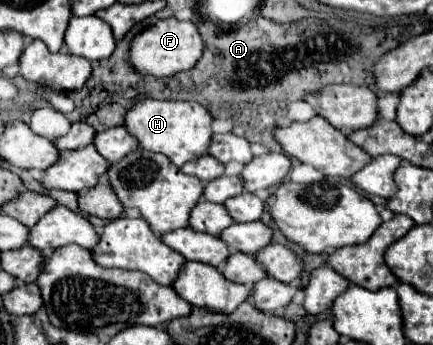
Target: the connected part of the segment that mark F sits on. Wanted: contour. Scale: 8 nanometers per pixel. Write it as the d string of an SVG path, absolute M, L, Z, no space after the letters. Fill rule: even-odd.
M160 19L156 25L144 29L140 35L132 39L128 61L140 75L152 77L170 77L180 71L192 69L202 55L202 39L198 27L192 21L178 21L178 19Z

